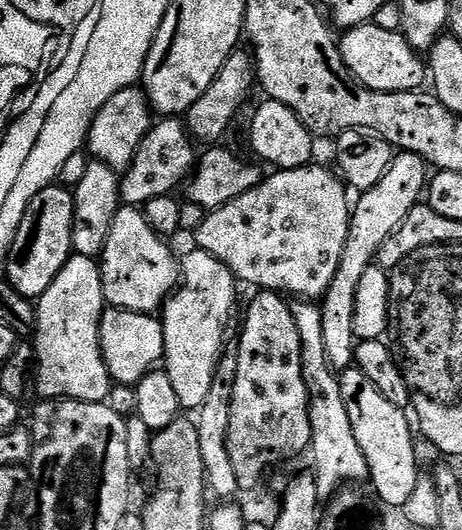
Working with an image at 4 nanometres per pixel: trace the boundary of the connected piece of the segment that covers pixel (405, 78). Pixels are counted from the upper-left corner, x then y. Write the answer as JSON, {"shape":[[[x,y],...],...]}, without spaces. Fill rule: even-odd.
{"shape":[[[365,24],[345,29],[343,34],[338,42],[342,60],[356,81],[365,88],[382,93],[406,93],[419,91],[425,85],[425,59],[404,39],[399,30],[387,30],[378,28],[375,24]]]}

